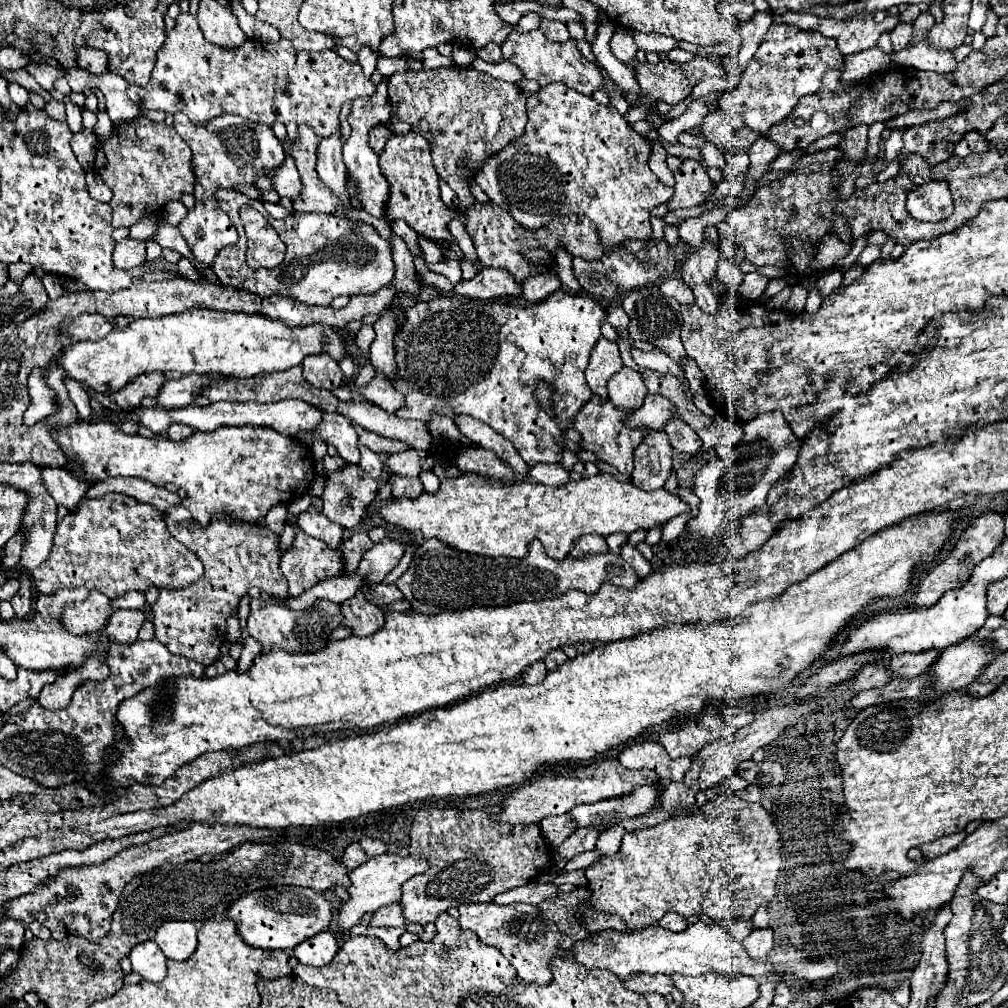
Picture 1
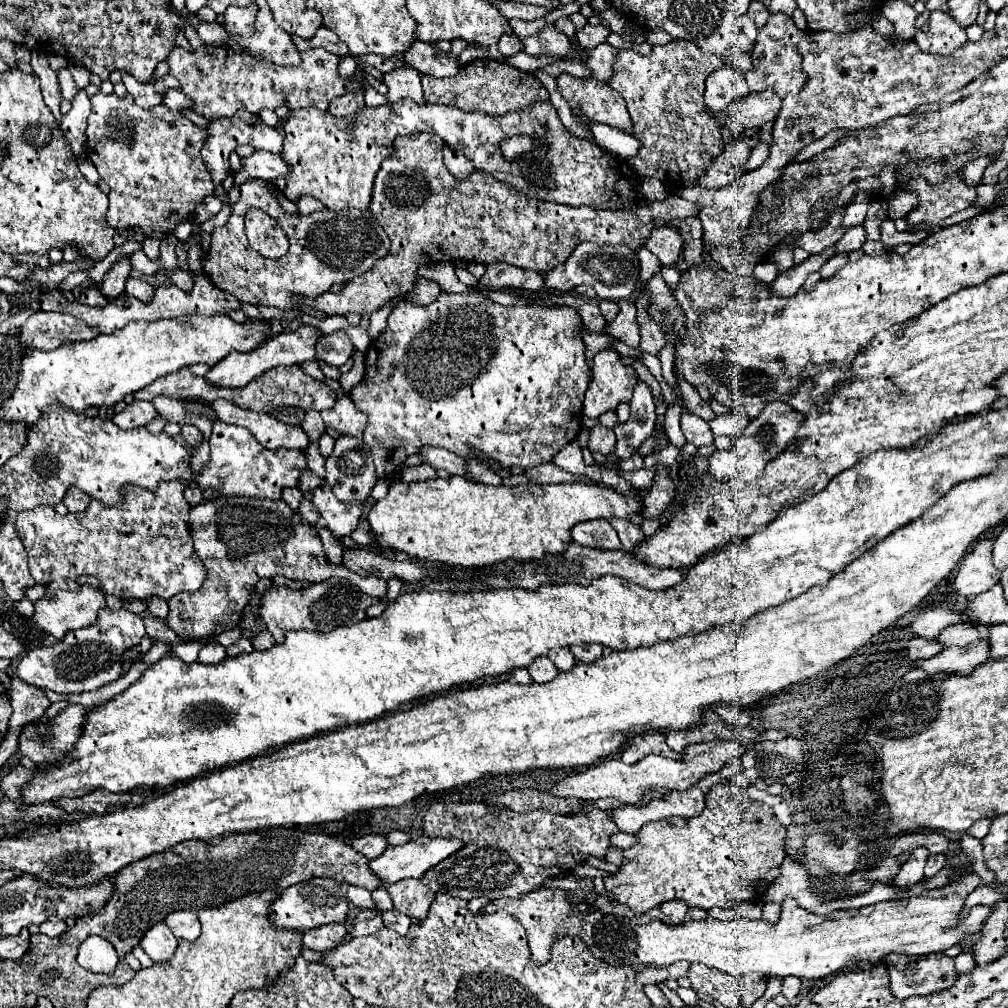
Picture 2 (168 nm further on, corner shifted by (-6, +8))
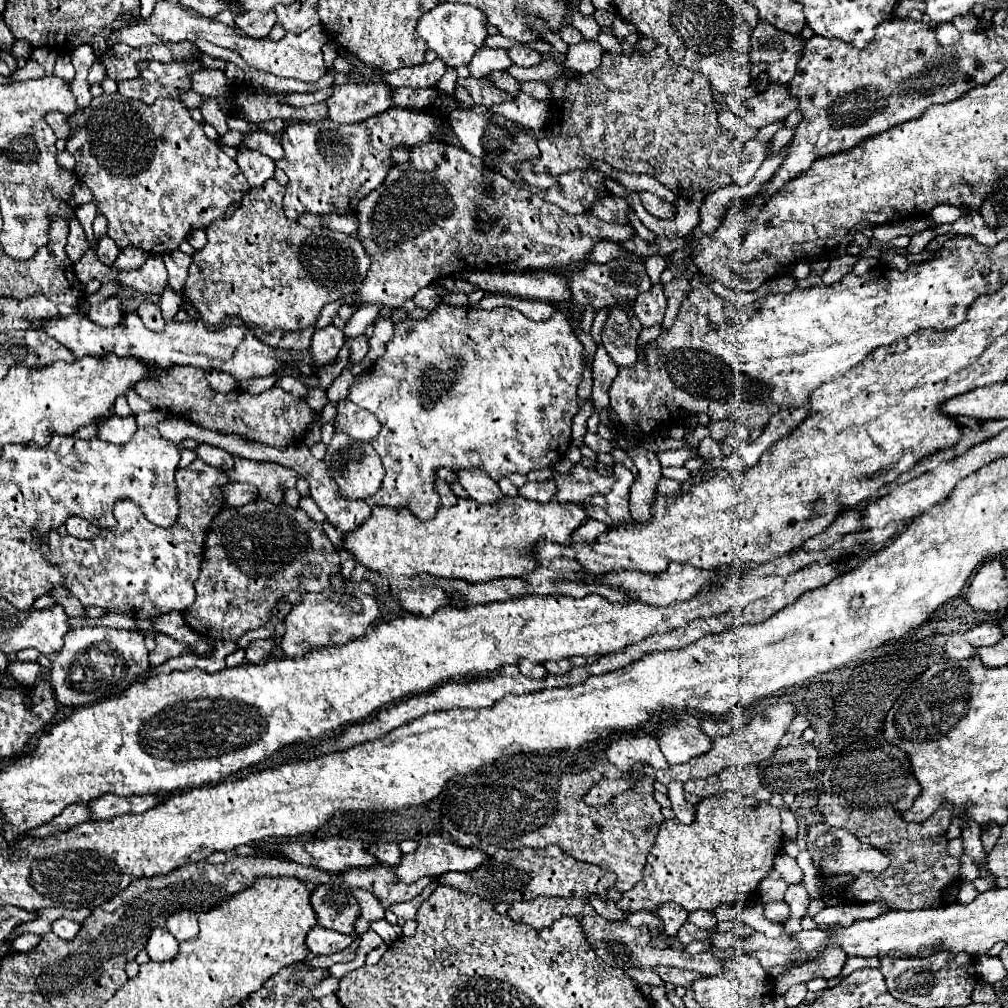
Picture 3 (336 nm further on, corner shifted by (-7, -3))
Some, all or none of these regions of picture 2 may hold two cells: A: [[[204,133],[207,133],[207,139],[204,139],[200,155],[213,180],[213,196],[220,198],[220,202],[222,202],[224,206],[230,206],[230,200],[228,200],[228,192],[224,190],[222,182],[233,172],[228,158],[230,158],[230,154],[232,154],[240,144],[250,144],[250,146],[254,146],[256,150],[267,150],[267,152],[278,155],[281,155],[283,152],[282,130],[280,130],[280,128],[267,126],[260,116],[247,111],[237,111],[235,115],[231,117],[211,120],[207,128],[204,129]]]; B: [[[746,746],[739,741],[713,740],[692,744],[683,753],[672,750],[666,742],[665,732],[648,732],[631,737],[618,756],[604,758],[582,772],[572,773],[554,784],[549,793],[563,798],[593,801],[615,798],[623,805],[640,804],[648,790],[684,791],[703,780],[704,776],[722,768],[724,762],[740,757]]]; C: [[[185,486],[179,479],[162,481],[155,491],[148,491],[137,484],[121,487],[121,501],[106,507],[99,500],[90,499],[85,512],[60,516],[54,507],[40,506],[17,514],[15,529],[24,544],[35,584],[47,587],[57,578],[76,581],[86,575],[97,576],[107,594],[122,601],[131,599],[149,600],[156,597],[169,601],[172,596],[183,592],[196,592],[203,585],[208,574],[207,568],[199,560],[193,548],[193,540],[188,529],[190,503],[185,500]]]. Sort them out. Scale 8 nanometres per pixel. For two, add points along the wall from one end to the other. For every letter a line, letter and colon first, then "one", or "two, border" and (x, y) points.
A: one
B: two, border (681, 753), (677, 758), (648, 753), (642, 759), (631, 764), (625, 763), (617, 756)
C: one

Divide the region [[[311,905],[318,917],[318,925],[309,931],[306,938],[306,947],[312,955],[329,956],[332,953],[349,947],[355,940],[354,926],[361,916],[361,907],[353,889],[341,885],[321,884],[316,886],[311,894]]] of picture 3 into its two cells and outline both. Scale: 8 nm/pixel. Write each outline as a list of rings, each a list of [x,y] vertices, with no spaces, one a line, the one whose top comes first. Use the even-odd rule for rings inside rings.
[[[335,883],[321,884],[316,886],[310,901],[320,927],[354,934],[355,922],[361,916],[361,907],[352,888]]]
[[[315,925],[307,934],[306,947],[312,955],[329,956],[349,947],[354,940],[354,934],[343,934]]]

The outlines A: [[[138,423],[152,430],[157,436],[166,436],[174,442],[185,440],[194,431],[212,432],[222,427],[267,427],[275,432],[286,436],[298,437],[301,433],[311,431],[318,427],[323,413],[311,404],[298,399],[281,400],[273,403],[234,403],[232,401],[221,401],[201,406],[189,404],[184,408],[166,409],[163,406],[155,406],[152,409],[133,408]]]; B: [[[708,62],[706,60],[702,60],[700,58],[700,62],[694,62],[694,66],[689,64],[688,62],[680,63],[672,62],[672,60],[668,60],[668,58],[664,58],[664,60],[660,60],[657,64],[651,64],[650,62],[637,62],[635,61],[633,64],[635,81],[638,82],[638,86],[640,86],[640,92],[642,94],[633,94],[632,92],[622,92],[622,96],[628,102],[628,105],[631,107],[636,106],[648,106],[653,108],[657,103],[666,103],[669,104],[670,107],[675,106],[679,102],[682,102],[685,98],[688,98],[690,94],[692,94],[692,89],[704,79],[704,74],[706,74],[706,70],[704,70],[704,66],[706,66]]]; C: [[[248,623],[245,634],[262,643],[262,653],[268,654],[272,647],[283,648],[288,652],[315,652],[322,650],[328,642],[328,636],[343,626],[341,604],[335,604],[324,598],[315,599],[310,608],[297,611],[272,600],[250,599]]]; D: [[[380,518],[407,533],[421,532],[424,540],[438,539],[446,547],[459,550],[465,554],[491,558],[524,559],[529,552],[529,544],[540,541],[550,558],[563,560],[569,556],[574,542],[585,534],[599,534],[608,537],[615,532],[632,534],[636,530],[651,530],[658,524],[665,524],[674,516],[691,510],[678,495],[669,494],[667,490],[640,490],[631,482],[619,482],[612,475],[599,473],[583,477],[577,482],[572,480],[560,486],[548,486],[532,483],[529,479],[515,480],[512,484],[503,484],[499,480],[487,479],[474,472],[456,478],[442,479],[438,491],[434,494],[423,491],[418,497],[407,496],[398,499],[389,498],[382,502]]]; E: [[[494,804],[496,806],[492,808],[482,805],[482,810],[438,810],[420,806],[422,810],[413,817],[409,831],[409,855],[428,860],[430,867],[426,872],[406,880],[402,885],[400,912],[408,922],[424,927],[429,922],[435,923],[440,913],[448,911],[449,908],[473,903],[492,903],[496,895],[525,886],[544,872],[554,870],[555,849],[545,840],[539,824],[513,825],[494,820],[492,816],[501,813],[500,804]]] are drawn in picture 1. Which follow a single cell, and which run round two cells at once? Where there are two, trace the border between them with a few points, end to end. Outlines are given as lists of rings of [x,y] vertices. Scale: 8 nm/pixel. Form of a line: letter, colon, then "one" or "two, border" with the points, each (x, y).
A: two, border (194, 430), (183, 423), (174, 423), (167, 429), (166, 435)
B: one
C: one
D: one
E: one

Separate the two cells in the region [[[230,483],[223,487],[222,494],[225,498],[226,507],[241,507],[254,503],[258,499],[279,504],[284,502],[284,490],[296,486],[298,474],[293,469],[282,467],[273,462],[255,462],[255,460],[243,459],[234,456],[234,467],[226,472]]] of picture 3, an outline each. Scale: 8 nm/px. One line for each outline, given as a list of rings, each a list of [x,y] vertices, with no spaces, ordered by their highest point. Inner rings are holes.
[[[234,456],[234,467],[226,472],[230,482],[251,483],[258,490],[259,499],[279,504],[284,502],[284,490],[296,486],[298,474],[293,469],[282,467],[273,462],[255,462],[255,460],[243,459]]]
[[[230,482],[222,489],[226,507],[241,507],[259,499],[257,488],[251,483]]]

